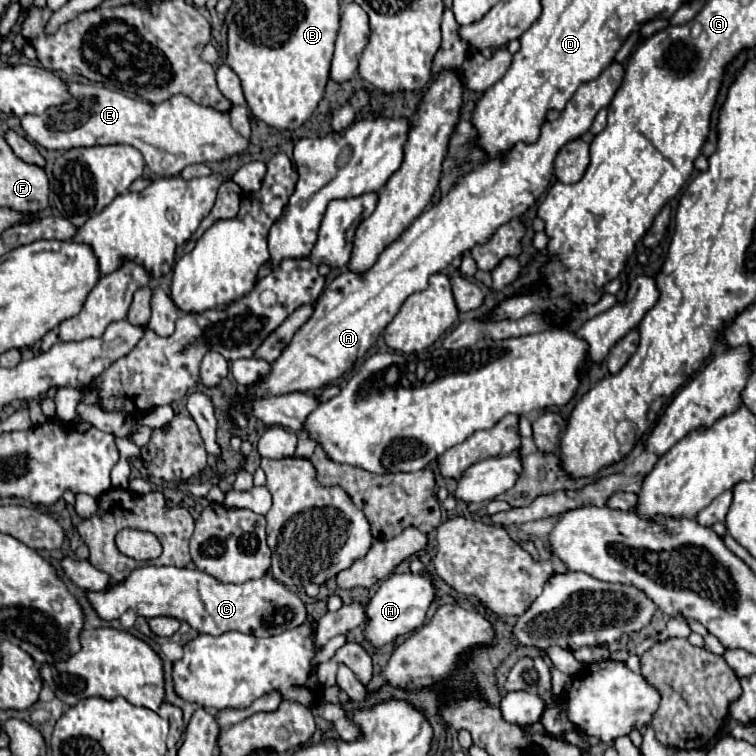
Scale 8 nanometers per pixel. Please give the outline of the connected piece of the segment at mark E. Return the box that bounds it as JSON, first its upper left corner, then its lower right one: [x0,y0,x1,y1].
[21,80,249,176]

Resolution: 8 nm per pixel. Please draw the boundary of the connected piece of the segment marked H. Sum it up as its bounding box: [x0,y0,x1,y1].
[365,572,437,646]

